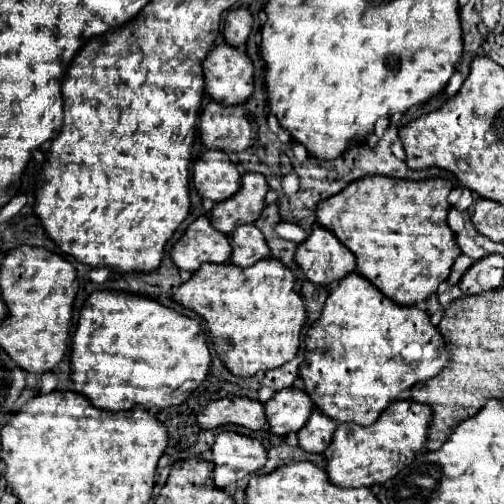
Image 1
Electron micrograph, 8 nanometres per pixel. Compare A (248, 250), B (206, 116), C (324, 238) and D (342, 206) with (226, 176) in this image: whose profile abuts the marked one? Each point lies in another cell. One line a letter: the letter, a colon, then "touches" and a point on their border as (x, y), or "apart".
A: apart
B: touches (217, 149)
C: apart
D: apart

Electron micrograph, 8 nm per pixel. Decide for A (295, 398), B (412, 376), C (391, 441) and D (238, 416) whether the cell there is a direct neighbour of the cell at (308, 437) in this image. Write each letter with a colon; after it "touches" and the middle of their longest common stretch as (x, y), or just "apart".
A: touches (306, 421)
B: touches (326, 415)
C: touches (331, 438)
D: apart

